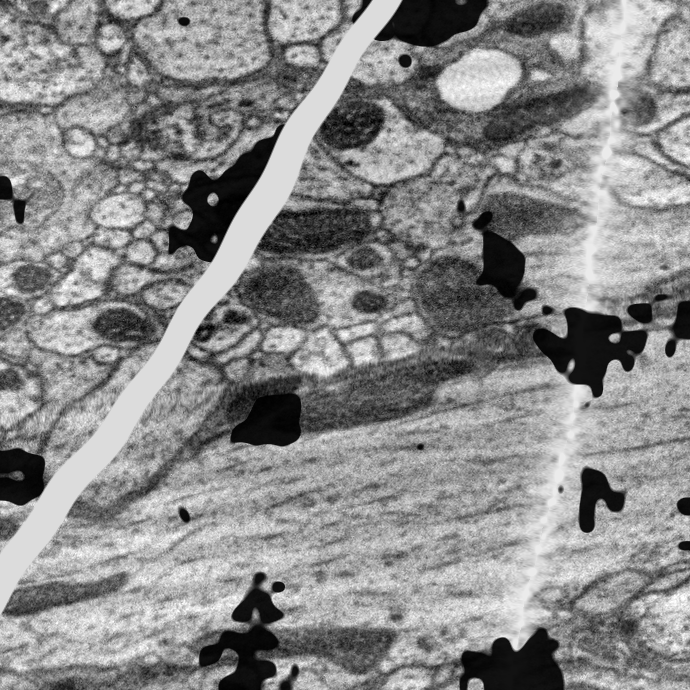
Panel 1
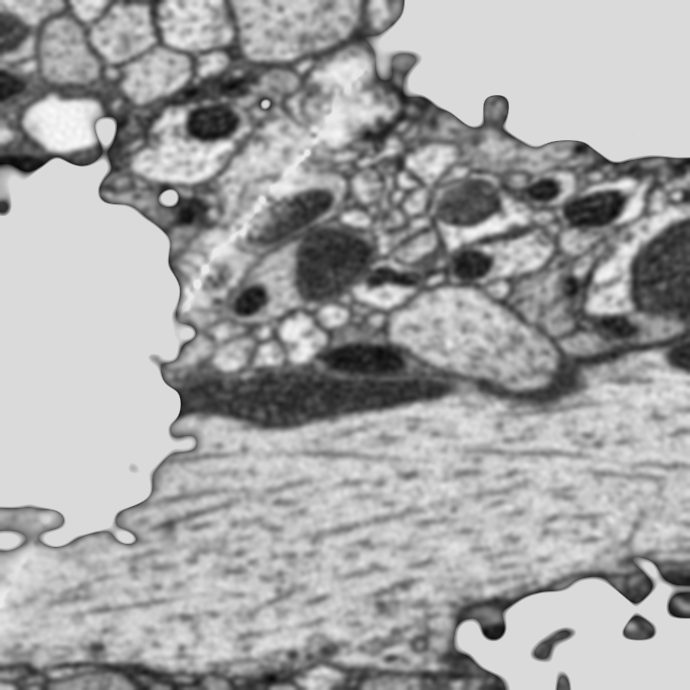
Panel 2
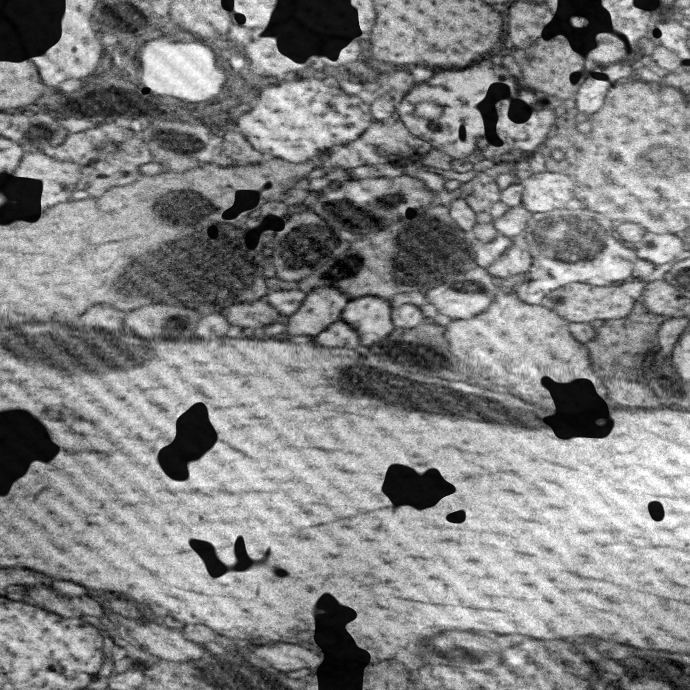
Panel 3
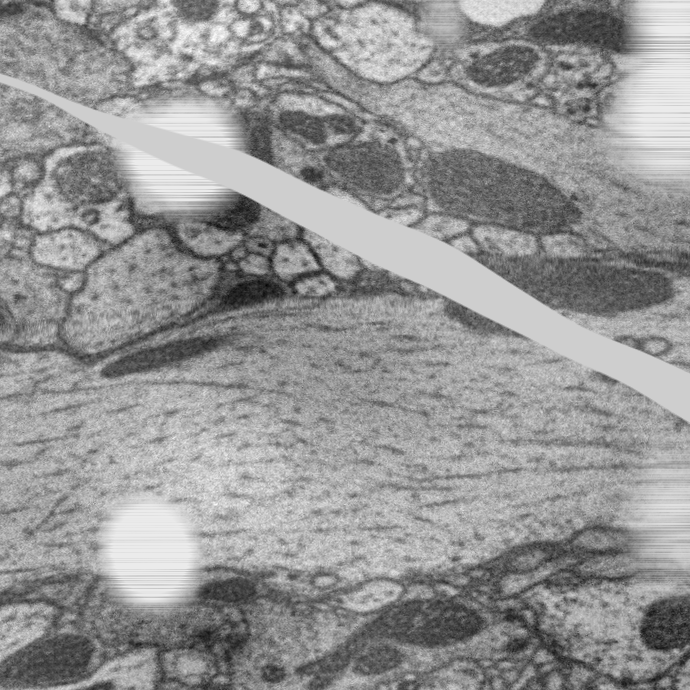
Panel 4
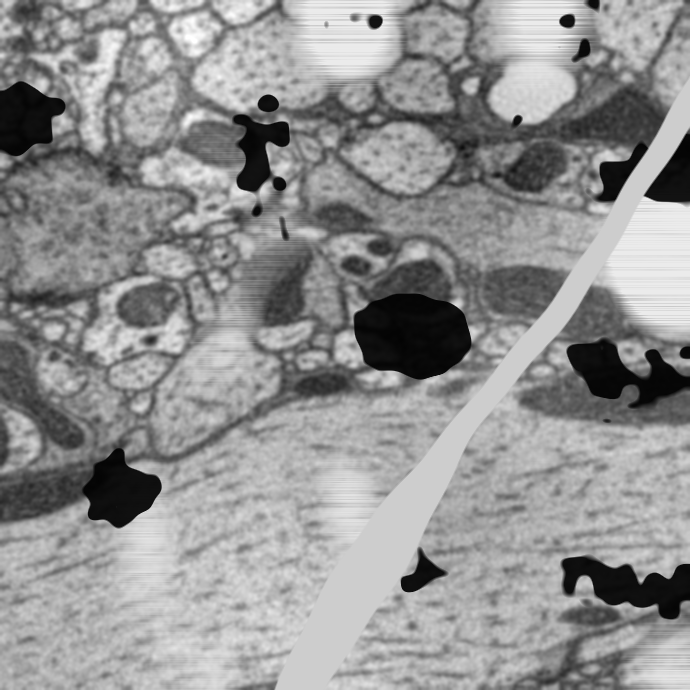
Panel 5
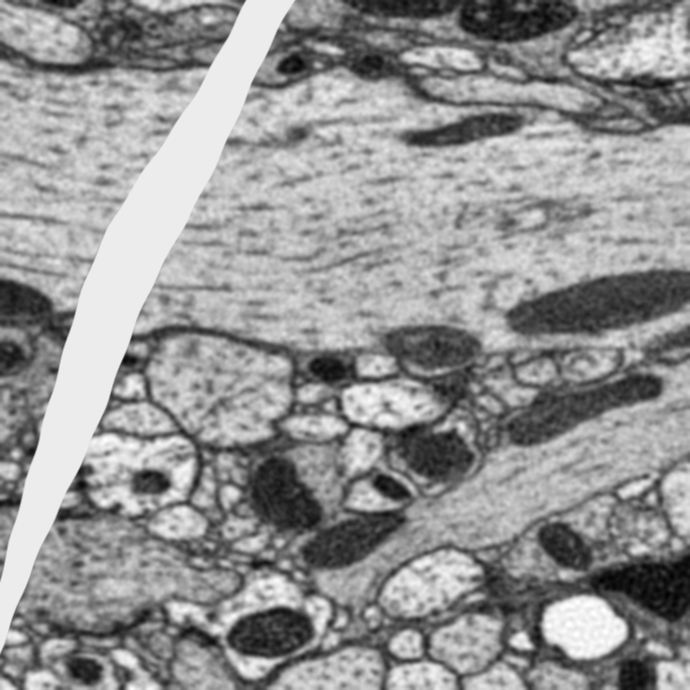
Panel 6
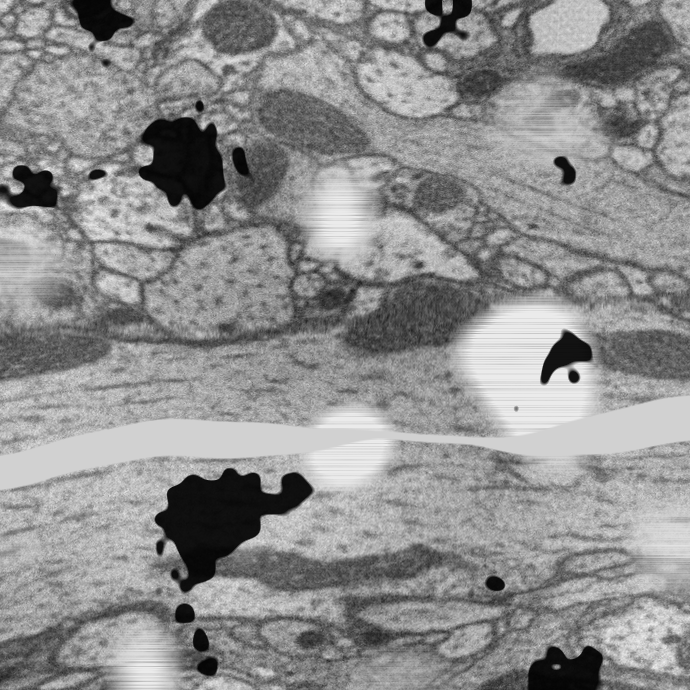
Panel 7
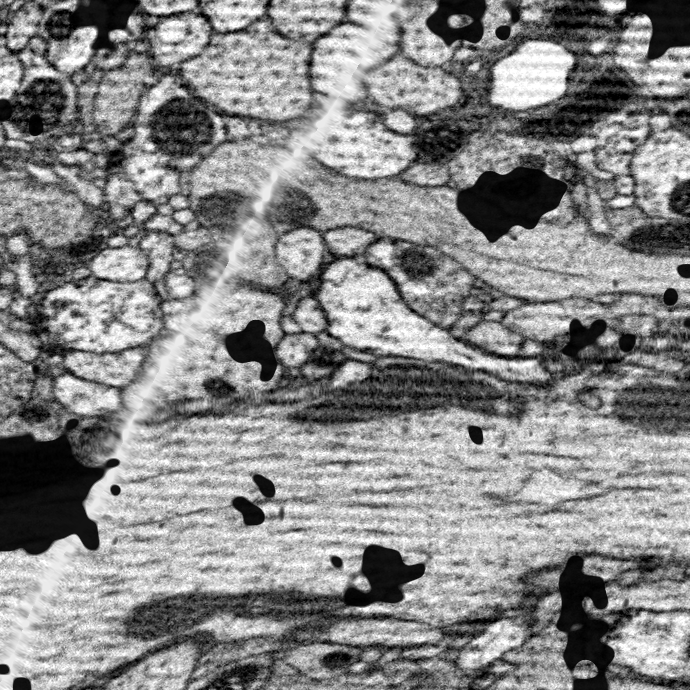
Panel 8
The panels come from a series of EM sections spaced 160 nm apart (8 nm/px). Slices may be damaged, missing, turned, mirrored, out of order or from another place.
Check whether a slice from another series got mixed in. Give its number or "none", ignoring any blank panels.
none

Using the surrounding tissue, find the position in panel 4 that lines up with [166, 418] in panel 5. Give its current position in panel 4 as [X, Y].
[99, 306]

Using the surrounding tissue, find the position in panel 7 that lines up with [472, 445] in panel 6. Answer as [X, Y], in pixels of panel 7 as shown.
[457, 205]

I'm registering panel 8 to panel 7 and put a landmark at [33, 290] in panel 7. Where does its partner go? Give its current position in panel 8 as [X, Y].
[7, 416]

